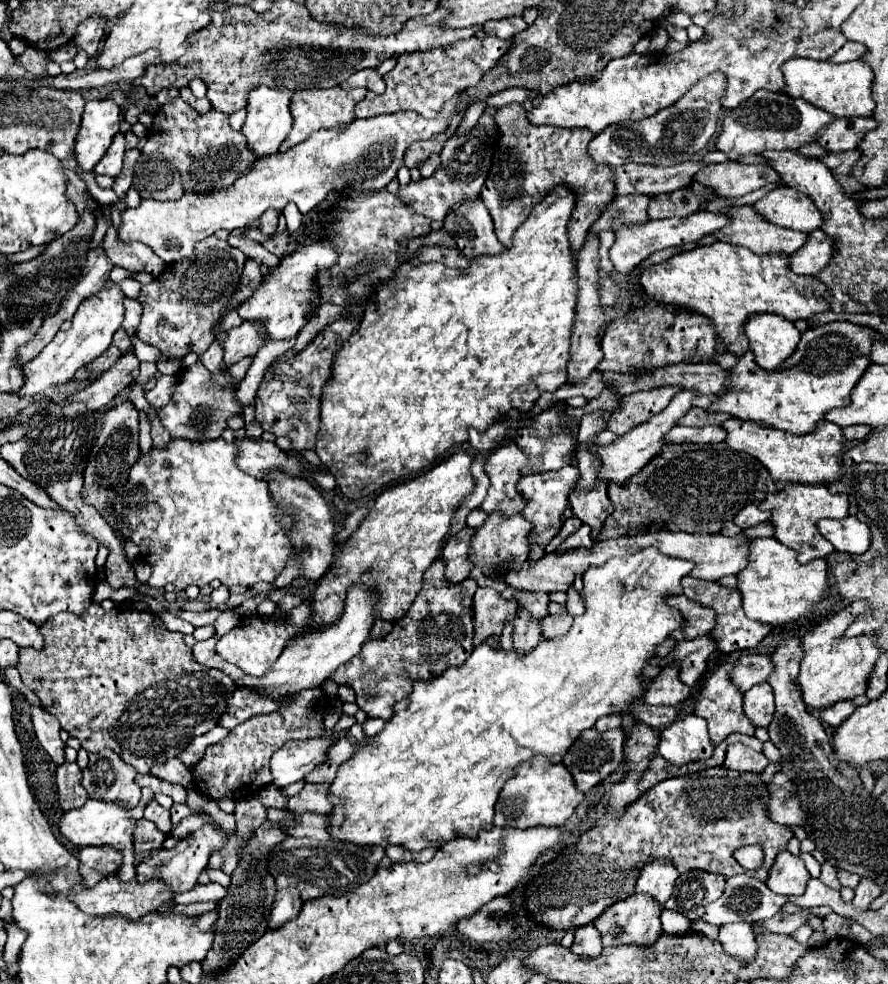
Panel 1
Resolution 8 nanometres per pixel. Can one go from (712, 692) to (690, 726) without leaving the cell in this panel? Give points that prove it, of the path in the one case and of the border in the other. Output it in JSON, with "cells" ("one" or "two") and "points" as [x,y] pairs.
{"cells":"two","points":[[694,714],[699,717],[704,717],[704,720],[707,720],[709,737],[711,738],[711,741],[714,743],[714,745]]}

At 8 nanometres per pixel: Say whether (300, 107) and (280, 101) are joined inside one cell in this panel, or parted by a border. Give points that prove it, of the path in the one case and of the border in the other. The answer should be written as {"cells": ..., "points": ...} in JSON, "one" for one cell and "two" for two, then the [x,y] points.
{"cells":"two","points":[[279,152],[281,143],[287,138],[287,135],[291,132],[293,126],[293,116],[291,115],[291,101],[294,95],[294,91]]}

